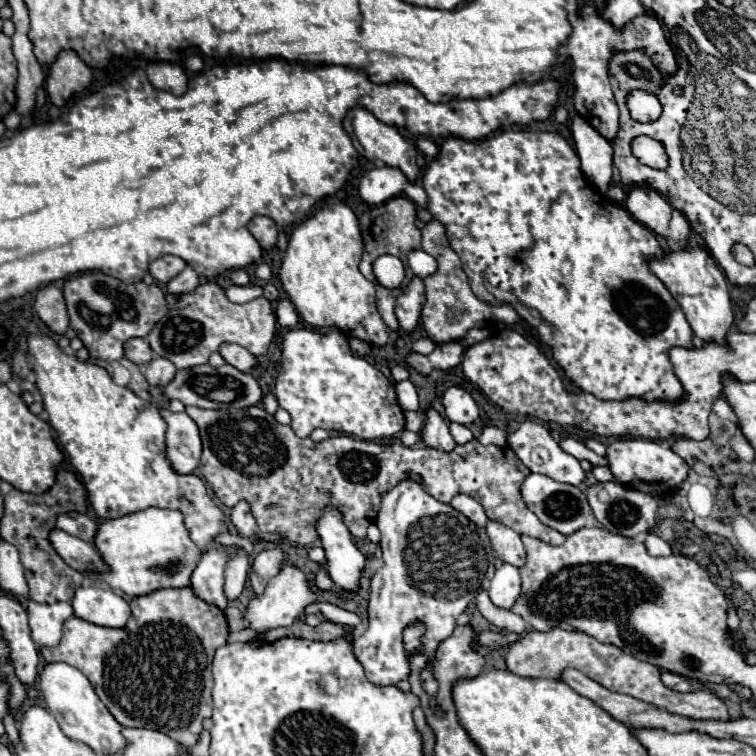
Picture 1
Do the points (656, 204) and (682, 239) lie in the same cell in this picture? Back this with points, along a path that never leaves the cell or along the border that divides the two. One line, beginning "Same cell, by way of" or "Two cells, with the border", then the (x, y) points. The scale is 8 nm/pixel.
Same cell, by way of (667, 233)

